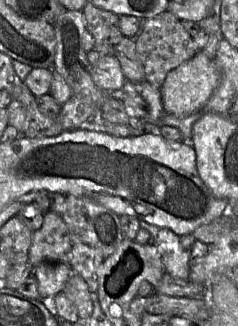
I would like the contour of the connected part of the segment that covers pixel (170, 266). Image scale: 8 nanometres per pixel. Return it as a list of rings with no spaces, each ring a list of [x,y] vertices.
[[[139,220],[141,228],[147,230],[158,248],[166,273],[179,279],[189,279],[190,252],[183,248],[180,237],[170,229],[157,227]]]

